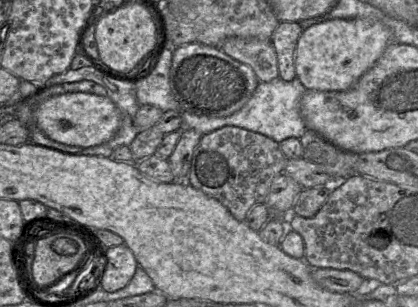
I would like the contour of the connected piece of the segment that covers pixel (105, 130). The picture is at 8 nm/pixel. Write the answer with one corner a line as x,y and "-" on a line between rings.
67,92
43,102
37,110
37,125
51,139
70,146
92,147
110,140
120,127
120,113
108,96

